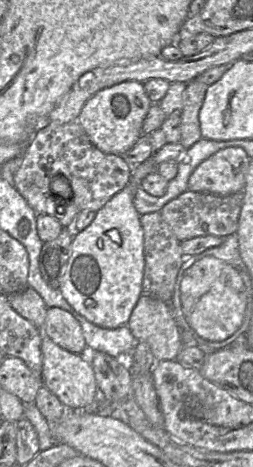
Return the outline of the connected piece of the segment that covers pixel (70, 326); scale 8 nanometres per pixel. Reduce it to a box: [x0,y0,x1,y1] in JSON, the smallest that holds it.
[43,308,89,355]

